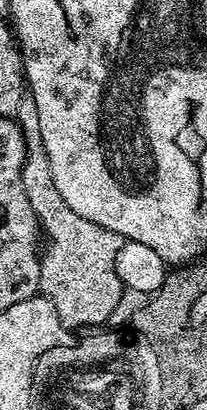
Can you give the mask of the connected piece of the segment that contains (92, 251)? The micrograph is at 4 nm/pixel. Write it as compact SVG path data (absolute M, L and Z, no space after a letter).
M28 103L20 106L18 114L20 128L24 130L26 159L22 167L22 187L26 191L26 199L30 199L30 207L40 221L42 237L46 244L40 259L40 293L54 303L54 311L58 311L58 319L65 330L75 331L84 322L90 326L103 326L110 319L110 313L118 306L118 301L125 291L124 284L118 279L116 260L118 251L125 240L114 231L106 231L106 227L98 227L98 223L90 223L90 219L82 219L58 195L58 187L54 187L54 175L50 175L50 159L46 155L46 147L42 147L42 131L38 131L38 111Z

